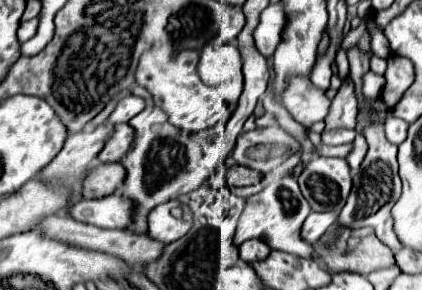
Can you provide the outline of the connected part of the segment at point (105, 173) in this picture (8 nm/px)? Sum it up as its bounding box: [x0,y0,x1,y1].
[83,163,125,199]

